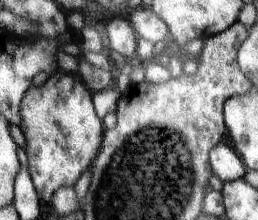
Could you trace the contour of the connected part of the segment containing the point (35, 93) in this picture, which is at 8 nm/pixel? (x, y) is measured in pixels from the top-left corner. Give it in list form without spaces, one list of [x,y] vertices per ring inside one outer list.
[[[59,70],[43,86],[32,86],[28,90],[22,116],[29,170],[42,199],[54,203],[56,192],[64,186],[76,186],[102,150],[105,125],[96,109],[95,93],[78,73]]]

